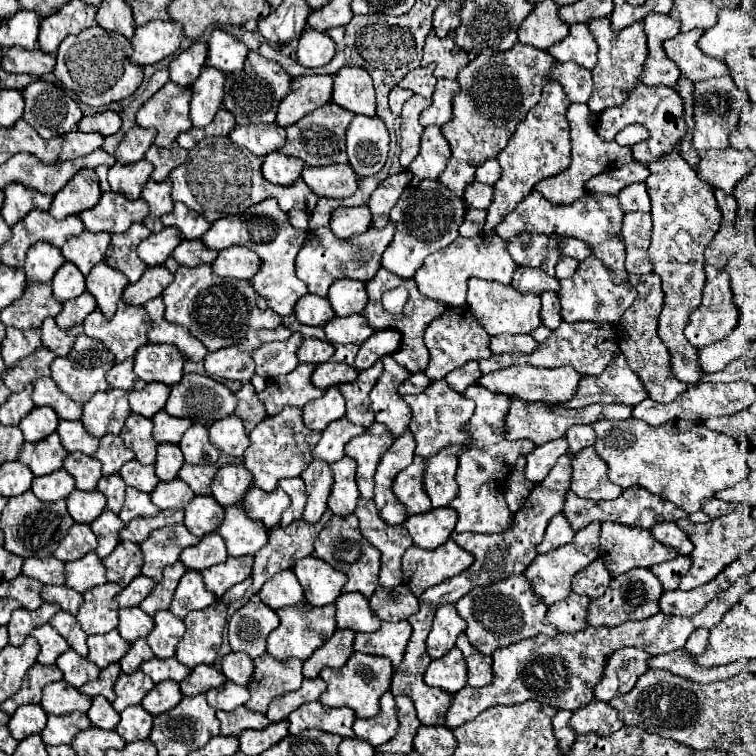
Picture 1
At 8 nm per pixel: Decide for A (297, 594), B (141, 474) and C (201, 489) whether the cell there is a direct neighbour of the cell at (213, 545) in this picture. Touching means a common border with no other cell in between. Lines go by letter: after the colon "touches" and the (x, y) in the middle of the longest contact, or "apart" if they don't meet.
A: apart
B: apart
C: apart

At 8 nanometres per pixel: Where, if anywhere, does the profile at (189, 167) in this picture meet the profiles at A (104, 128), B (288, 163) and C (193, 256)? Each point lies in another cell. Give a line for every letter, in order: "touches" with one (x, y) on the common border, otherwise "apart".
A: apart
B: touches (270, 181)
C: apart

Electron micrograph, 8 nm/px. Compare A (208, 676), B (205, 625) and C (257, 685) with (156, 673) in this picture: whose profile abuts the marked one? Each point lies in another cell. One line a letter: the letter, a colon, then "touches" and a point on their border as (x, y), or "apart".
A: touches (185, 677)
B: touches (182, 663)
C: apart

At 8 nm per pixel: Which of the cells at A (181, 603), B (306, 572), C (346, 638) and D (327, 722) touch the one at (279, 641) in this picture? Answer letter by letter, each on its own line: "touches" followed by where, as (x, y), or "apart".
A: apart
B: touches (318, 605)
C: touches (320, 645)
D: apart

